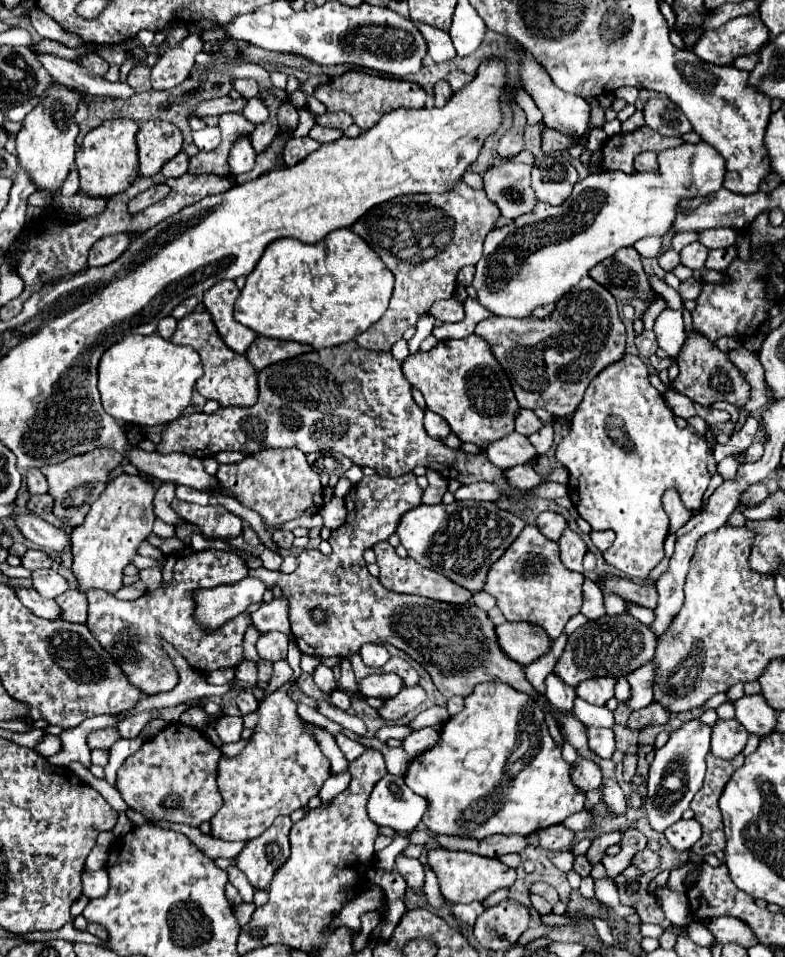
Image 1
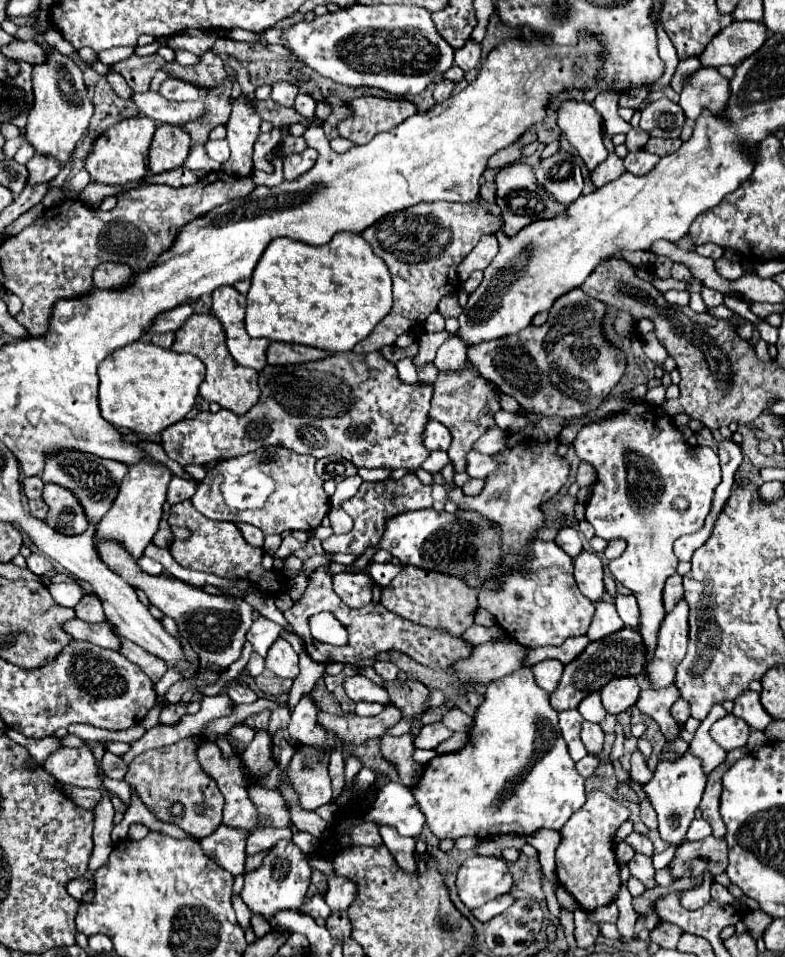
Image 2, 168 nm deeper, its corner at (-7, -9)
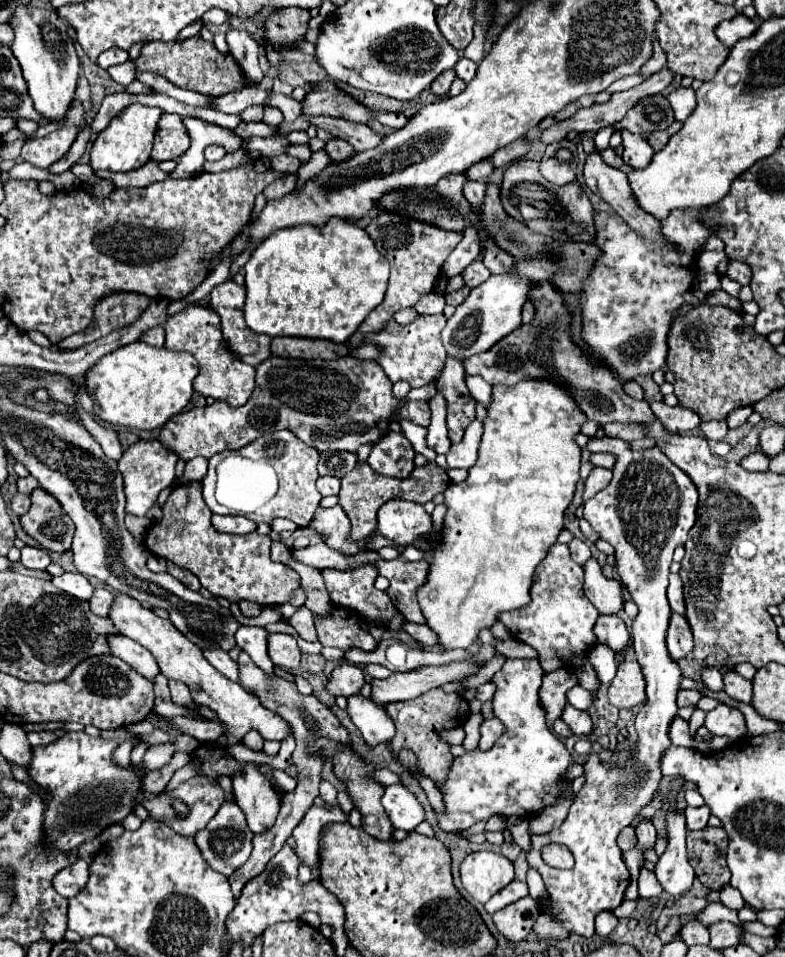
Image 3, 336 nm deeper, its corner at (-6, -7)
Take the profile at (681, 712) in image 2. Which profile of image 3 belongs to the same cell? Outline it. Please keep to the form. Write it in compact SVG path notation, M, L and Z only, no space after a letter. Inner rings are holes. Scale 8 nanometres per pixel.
M679 691L679 697L677 697L677 707L695 707L697 701L701 699L701 693L699 691Z

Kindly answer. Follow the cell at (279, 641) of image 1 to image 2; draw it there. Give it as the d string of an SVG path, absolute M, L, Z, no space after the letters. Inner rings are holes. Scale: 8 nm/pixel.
M286 639L274 641L266 655L266 667L282 679L294 679L298 675L298 655Z

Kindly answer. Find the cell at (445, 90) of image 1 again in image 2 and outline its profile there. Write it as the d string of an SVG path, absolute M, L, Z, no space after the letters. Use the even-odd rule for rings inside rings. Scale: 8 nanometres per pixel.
M442 79L442 81L436 85L436 89L434 89L434 99L436 99L438 103L442 103L444 99L448 99L448 97L452 95L452 89L454 89L454 83L448 81L448 79Z

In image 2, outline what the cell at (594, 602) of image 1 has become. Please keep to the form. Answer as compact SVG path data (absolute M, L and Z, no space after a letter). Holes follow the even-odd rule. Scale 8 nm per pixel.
M598 603L596 605L596 615L594 615L594 623L590 625L590 631L588 631L588 637L590 641L598 641L598 639L604 639L606 635L612 635L616 631L620 631L624 627L622 619L618 617L616 613L616 607L612 603Z

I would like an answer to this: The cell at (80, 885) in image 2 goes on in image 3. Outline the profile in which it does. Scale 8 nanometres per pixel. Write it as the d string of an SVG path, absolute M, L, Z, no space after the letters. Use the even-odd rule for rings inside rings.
M77 859L73 865L61 869L55 879L53 879L53 889L61 895L61 897L73 897L77 895L89 879L89 865L83 859Z

